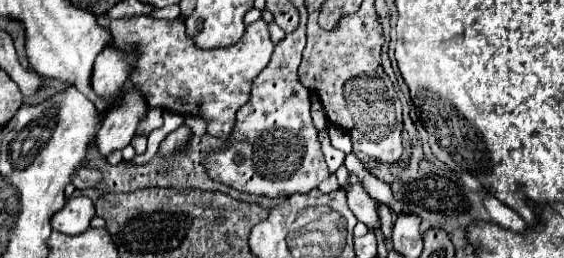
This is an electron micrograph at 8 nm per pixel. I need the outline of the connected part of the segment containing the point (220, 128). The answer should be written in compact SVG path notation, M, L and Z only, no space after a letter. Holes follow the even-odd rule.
M135 17L129 21L117 19L111 21L109 31L121 49L129 45L135 45L139 49L139 63L135 73L131 75L131 83L137 85L139 75L139 87L145 93L149 107L161 107L165 111L169 109L179 115L199 115L207 123L207 135L219 137L223 141L231 139L235 129L235 113L241 105L247 103L253 79L267 67L275 47L273 41L269 39L267 23L263 19L247 25L239 43L213 51L201 51L195 45L195 41L189 39L183 19L173 21L153 17ZM141 37L143 69L147 73L143 81L141 81Z

